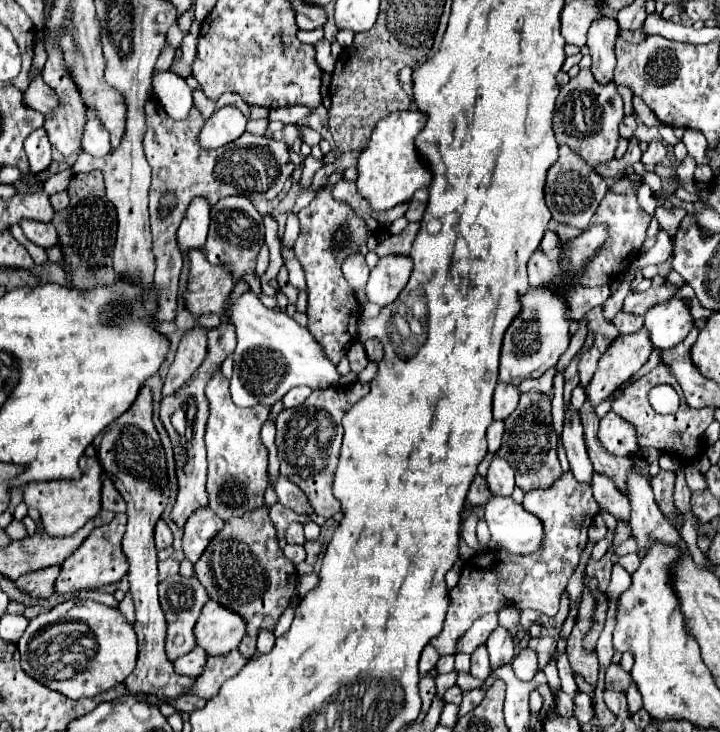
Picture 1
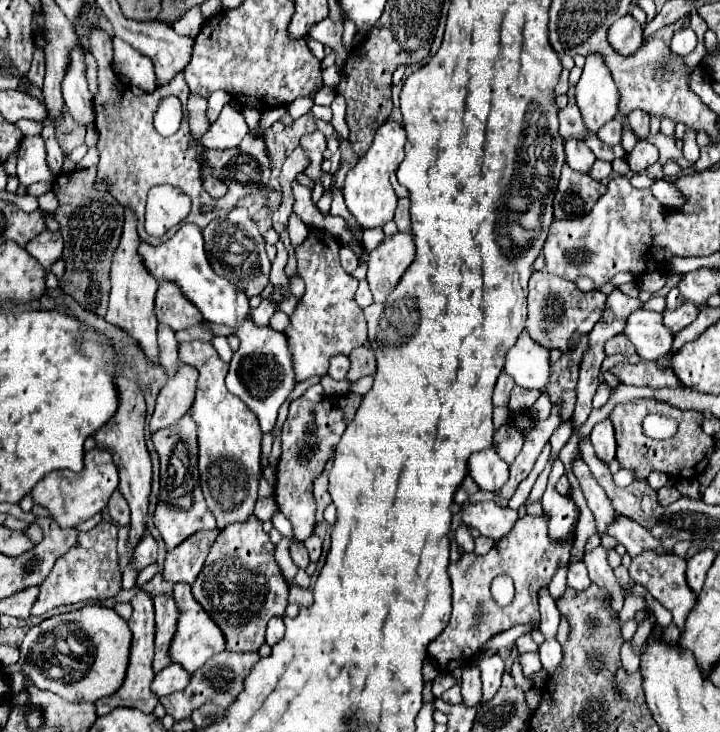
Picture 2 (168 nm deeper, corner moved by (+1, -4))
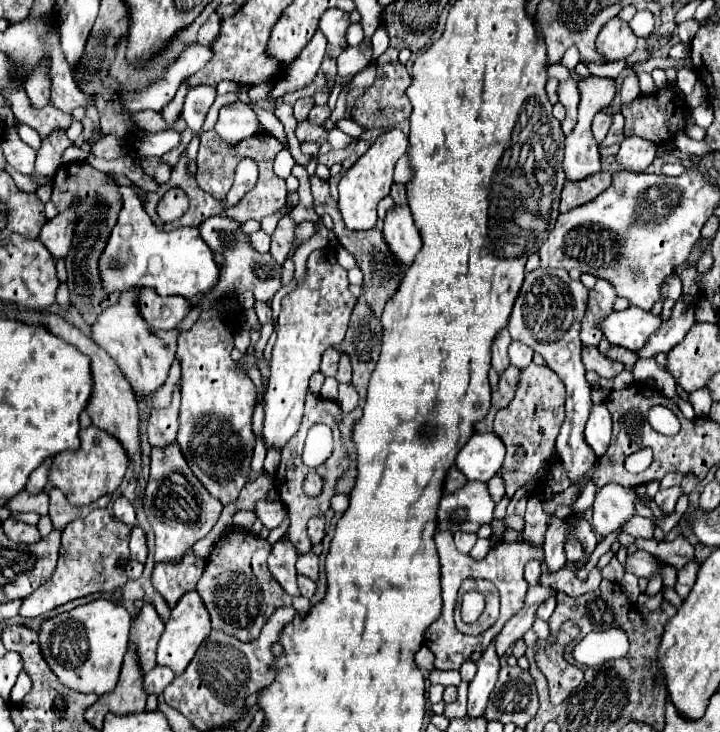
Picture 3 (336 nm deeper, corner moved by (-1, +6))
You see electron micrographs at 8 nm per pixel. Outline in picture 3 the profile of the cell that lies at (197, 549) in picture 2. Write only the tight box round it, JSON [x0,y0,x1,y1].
[153,550,205,604]

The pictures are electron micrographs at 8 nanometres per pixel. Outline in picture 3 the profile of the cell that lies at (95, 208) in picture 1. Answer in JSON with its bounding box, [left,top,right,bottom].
[51,162,123,324]

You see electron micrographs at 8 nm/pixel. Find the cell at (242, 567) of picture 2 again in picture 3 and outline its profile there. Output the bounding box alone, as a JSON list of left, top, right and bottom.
[197,526,293,642]

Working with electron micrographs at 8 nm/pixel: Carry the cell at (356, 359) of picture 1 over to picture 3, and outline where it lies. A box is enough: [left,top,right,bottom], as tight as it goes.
[321,348,339,376]

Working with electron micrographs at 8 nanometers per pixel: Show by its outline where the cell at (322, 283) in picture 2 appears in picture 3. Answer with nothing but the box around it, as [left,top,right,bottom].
[263,246,357,448]

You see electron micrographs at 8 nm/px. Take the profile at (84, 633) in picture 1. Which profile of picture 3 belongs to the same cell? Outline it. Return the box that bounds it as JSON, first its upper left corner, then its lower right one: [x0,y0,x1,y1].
[39,598,131,696]

